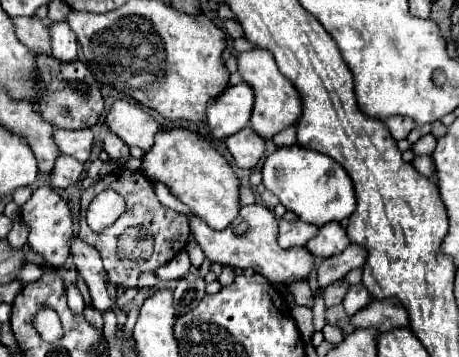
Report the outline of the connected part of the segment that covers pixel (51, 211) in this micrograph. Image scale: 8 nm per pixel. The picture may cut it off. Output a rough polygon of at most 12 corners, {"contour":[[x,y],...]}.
{"contour":[[52,187],[22,205],[28,245],[52,267],[70,255],[68,203]]}

